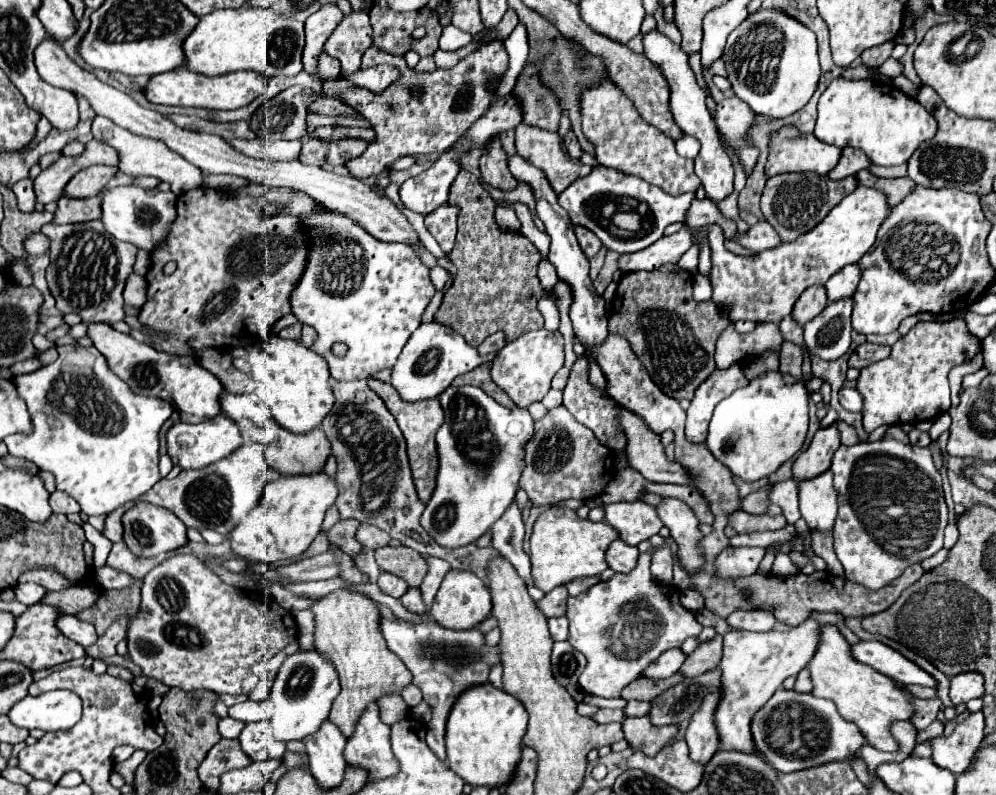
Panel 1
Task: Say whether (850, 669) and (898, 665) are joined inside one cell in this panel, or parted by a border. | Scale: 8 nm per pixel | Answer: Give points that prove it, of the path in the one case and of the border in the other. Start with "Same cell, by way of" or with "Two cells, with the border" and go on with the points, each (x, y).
Two cells, with the border (851, 646), (850, 654), (854, 660), (872, 667), (880, 672), (880, 674), (889, 676), (892, 680), (906, 688)

